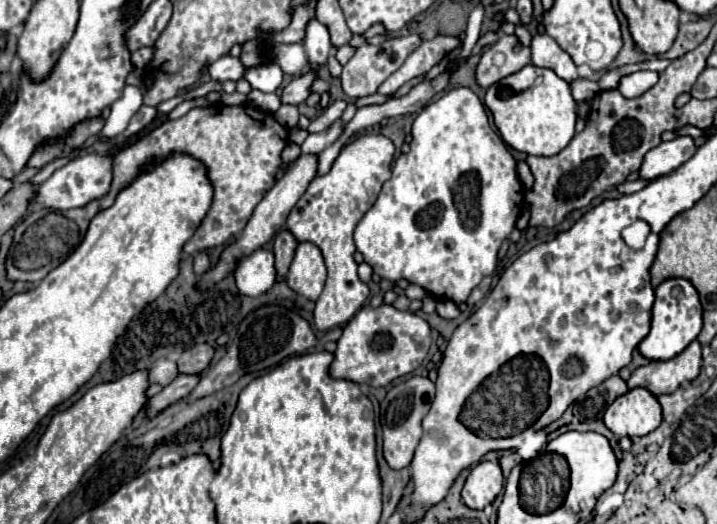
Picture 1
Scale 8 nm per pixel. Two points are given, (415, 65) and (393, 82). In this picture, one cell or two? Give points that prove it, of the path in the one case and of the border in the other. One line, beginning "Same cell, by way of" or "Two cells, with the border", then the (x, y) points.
Same cell, by way of (404, 77)

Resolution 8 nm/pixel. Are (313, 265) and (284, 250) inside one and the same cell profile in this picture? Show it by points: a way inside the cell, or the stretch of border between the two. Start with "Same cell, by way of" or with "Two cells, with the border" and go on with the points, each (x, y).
Two cells, with the border (284, 282), (287, 278), (292, 260), (294, 259), (296, 248), (298, 247), (299, 243)

